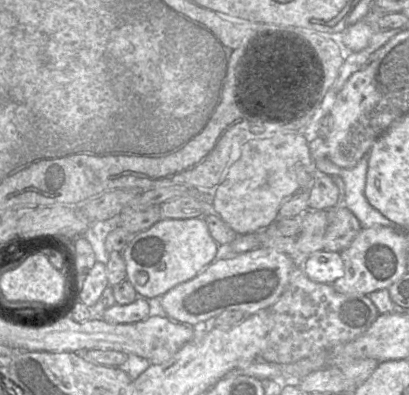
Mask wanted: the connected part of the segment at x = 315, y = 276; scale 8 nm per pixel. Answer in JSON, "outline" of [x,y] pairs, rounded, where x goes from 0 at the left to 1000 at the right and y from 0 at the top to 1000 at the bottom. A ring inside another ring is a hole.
{"outline":[[[778,635],[738,661],[751,701],[773,716],[814,719],[841,694],[841,668],[829,638]]]}

